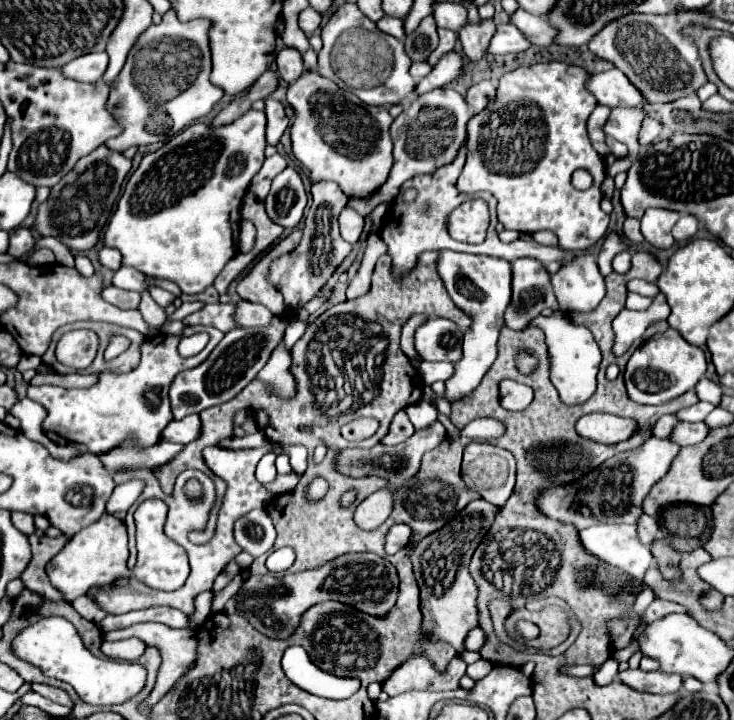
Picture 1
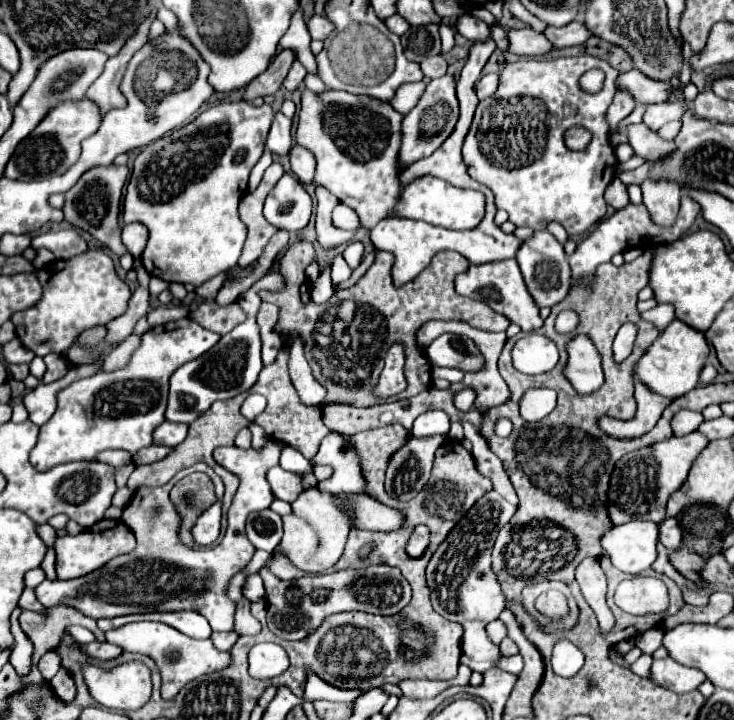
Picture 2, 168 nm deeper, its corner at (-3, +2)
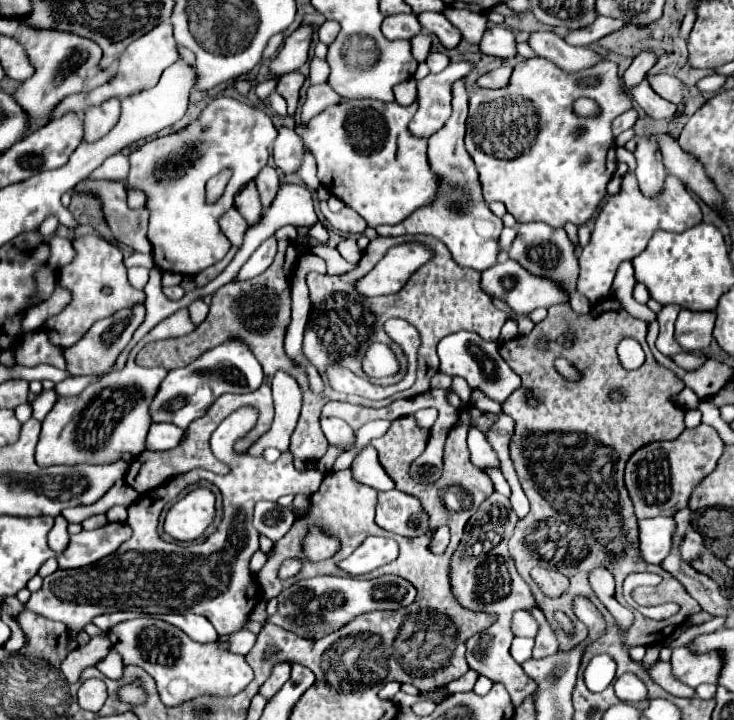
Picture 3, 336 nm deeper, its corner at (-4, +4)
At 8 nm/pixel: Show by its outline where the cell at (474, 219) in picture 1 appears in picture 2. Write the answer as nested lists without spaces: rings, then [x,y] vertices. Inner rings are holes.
[[[304,90],[298,118],[296,144],[310,150],[316,158],[314,184],[328,188],[342,204],[356,210],[364,228],[374,228],[390,214],[424,220],[448,230],[472,230],[482,222],[486,214],[486,198],[482,192],[454,188],[432,176],[428,184],[410,184],[406,190],[400,188],[398,148],[400,122],[404,116],[388,102],[338,90],[320,94]]]

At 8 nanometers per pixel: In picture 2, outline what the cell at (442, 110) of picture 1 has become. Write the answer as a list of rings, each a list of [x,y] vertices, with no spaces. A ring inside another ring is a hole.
[[[442,76],[432,80],[418,104],[404,116],[402,120],[402,146],[400,146],[400,166],[406,170],[412,162],[428,158],[442,142],[454,132],[454,124],[458,122],[458,98],[456,98],[456,82],[452,76]]]

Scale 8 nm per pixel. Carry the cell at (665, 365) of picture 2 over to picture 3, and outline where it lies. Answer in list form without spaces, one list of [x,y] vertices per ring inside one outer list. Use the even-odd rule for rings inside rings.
[[[681,310],[675,322],[675,336],[687,350],[705,350],[713,340],[715,312],[691,312]]]

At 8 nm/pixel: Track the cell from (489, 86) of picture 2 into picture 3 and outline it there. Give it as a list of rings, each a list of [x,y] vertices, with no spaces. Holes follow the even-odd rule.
[[[501,66],[497,70],[491,70],[487,74],[483,74],[479,80],[477,80],[477,86],[481,88],[505,88],[509,84],[509,78],[511,78],[511,68],[509,66]]]

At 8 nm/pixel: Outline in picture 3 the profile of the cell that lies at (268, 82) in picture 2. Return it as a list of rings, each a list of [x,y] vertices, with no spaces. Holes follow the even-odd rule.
[[[301,24],[287,40],[283,50],[271,60],[271,72],[275,76],[283,76],[291,70],[299,70],[309,58],[309,46],[313,38],[313,26]]]

